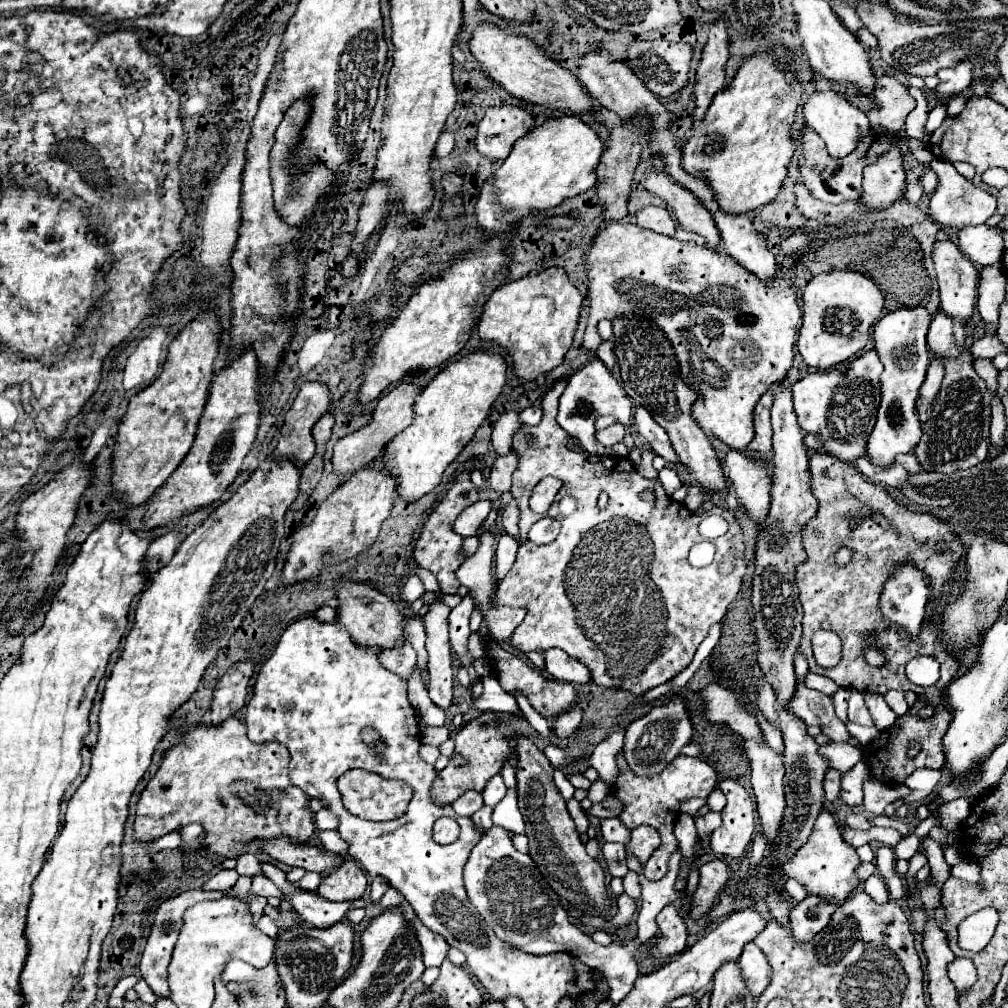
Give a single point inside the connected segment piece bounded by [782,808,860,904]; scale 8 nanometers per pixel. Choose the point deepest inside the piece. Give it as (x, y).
(825, 865)

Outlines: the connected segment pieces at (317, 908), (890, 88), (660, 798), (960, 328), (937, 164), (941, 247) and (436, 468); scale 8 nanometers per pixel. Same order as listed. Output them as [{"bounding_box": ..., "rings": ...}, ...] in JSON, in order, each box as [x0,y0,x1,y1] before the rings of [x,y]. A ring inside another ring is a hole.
[{"bounding_box":[262,862,350,928],"rings":[[[262,862],[262,872],[268,876],[284,894],[284,900],[308,922],[308,926],[316,928],[328,928],[336,922],[340,922],[350,908],[350,902],[330,902],[318,892],[296,888],[286,878],[286,872],[270,862]]]},{"bounding_box":[848,76,916,132],"rings":[[[874,76],[874,90],[870,94],[856,90],[856,96],[850,96],[848,102],[864,110],[872,128],[902,132],[906,116],[916,106],[914,98],[894,76]]]},{"bounding_box":[610,752,716,880],"rings":[[[618,752],[616,756],[616,764],[618,764],[618,776],[616,780],[610,784],[610,794],[616,796],[622,802],[622,810],[618,814],[620,822],[624,822],[624,826],[628,830],[638,828],[640,824],[650,824],[660,832],[661,845],[653,853],[650,859],[643,866],[643,873],[648,880],[660,880],[662,876],[666,876],[668,872],[668,862],[672,852],[676,850],[676,838],[674,838],[674,822],[676,822],[676,812],[680,808],[680,804],[688,798],[706,798],[714,788],[716,788],[716,772],[710,764],[706,764],[700,758],[692,758],[692,756],[676,756],[668,768],[664,768],[658,776],[652,778],[640,778],[636,776],[624,758],[624,752]]]},{"bounding_box":[916,322,992,474],"rings":[[[954,322],[954,340],[960,348],[956,358],[944,360],[944,380],[938,394],[938,400],[930,412],[930,418],[922,424],[922,438],[916,446],[916,456],[926,472],[944,472],[952,474],[958,470],[968,470],[988,458],[988,428],[990,428],[990,402],[992,392],[986,382],[976,374],[972,354],[966,348],[966,324]]]},{"bounding_box":[930,160,996,230],"rings":[[[932,160],[932,168],[938,172],[940,184],[936,194],[930,198],[930,216],[940,228],[952,228],[962,230],[968,226],[980,226],[984,224],[996,210],[996,198],[978,186],[974,186],[970,180],[966,180],[956,172],[956,168],[950,162],[944,160]]]},{"bounding_box":[932,240,978,320],"rings":[[[936,240],[932,250],[932,262],[936,270],[938,290],[940,290],[940,308],[958,320],[968,320],[976,306],[976,286],[978,286],[978,270],[976,266],[962,254],[962,250],[952,240]]]},{"bounding_box":[386,350,506,502],"rings":[[[476,350],[466,354],[464,358],[450,362],[446,368],[442,368],[434,380],[422,390],[420,398],[414,402],[414,420],[408,428],[404,428],[400,434],[396,434],[388,446],[386,446],[386,470],[392,476],[398,476],[398,494],[406,502],[414,502],[428,494],[436,484],[442,480],[442,472],[446,466],[462,452],[462,448],[472,440],[478,426],[484,422],[484,418],[490,412],[492,402],[498,398],[506,384],[506,360],[498,352],[490,350]]]}]

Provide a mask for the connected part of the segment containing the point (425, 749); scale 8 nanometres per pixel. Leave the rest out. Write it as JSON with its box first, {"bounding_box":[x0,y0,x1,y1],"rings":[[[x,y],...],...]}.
{"bounding_box":[418,744,440,764],"rings":[[[420,744],[420,748],[418,748],[418,754],[420,754],[420,758],[422,758],[424,762],[428,762],[428,764],[434,764],[434,762],[436,762],[436,758],[440,756],[440,750],[438,750],[436,746]]]}

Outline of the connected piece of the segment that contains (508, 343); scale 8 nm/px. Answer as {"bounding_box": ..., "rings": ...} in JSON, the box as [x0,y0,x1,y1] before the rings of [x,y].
{"bounding_box":[478,268,582,380],"rings":[[[546,268],[536,276],[522,276],[510,284],[502,284],[492,292],[488,302],[484,304],[484,312],[478,324],[478,336],[484,340],[494,340],[500,346],[508,350],[508,354],[514,358],[514,374],[522,380],[536,380],[540,374],[550,372],[556,368],[564,354],[568,352],[576,326],[578,326],[578,314],[582,296],[574,294],[574,286],[570,284],[564,268]]]}

